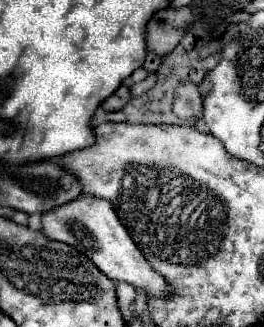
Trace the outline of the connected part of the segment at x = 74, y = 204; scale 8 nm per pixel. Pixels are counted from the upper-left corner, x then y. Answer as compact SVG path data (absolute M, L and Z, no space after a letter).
M79 196L49 212L43 212L41 224L43 224L43 234L49 240L65 242L73 248L79 248L79 252L89 256L95 262L95 266L105 272L107 278L139 286L149 296L167 294L167 284L163 276L155 274L155 270L149 268L147 260L143 258L143 254L139 252L139 248L123 228L123 224L119 222L109 200L95 198L95 196Z

